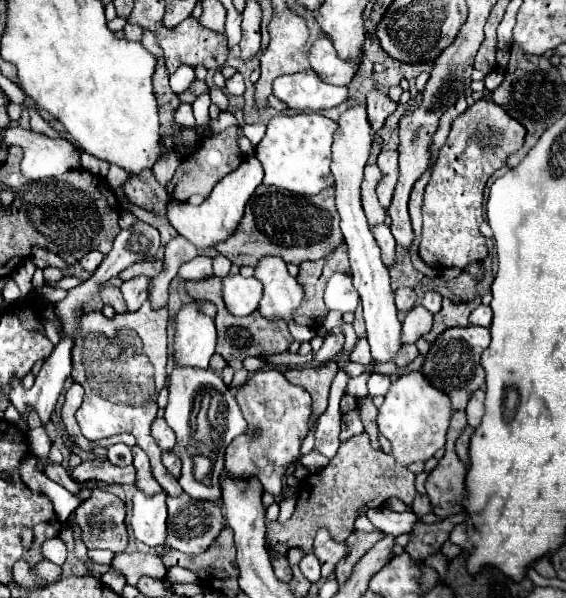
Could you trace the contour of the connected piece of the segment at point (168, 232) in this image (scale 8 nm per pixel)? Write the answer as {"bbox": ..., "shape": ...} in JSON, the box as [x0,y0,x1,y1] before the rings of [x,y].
{"bbox":[132,206,178,246],"shape":[[[138,206],[132,208],[136,217],[158,229],[161,236],[161,245],[166,246],[166,244],[178,235],[178,232],[174,227],[168,222],[166,217],[156,216]]]}

